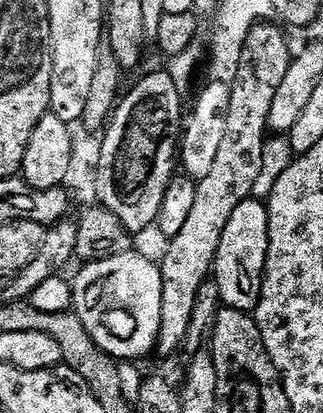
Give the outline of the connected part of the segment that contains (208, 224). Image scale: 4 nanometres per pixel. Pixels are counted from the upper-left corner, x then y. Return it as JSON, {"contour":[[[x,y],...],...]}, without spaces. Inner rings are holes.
{"contour":[[[261,23],[256,24],[246,36],[237,77],[231,83],[230,112],[226,115],[226,131],[218,155],[214,158],[214,167],[196,181],[198,195],[190,206],[186,224],[182,226],[182,231],[178,231],[178,235],[167,242],[168,250],[164,258],[159,258],[162,275],[162,327],[158,353],[164,357],[181,352],[190,327],[190,315],[194,315],[198,291],[213,276],[216,268],[222,231],[226,231],[226,223],[230,223],[230,215],[234,215],[238,203],[252,197],[254,183],[258,183],[258,175],[262,175],[264,142],[270,136],[270,106],[274,104],[274,94],[278,92],[286,71],[290,71],[293,59],[288,46],[289,36],[283,31],[279,24]]]}

